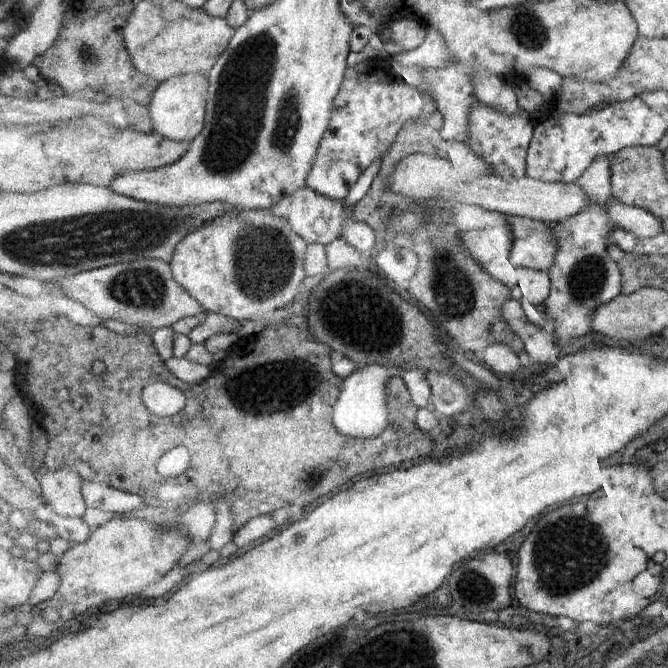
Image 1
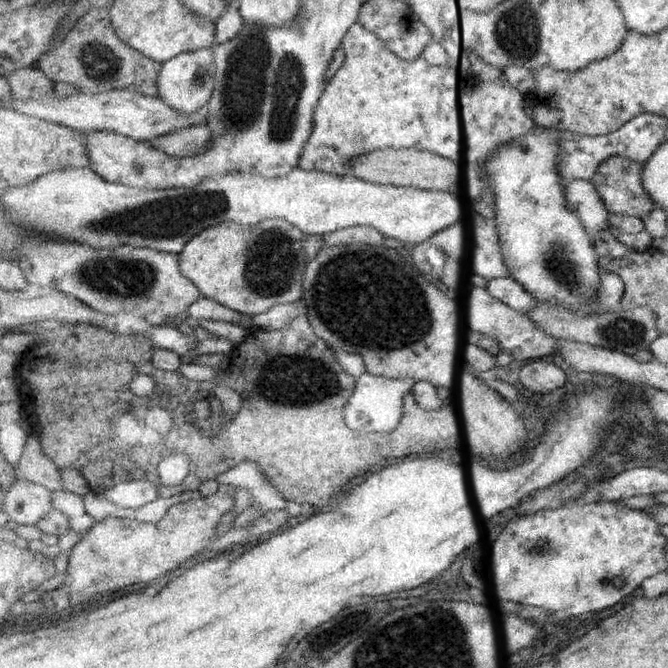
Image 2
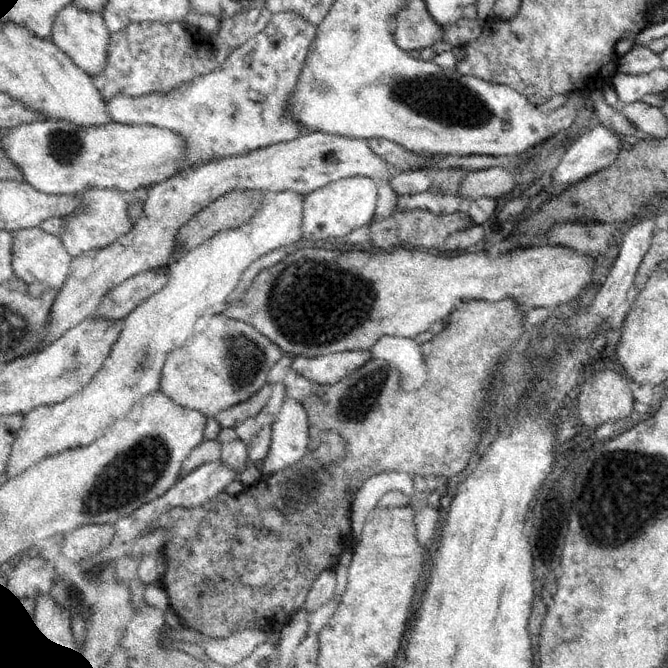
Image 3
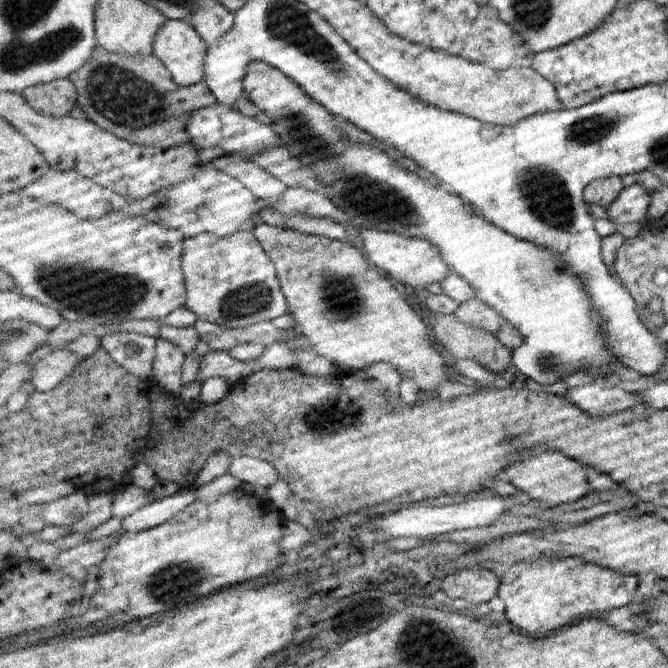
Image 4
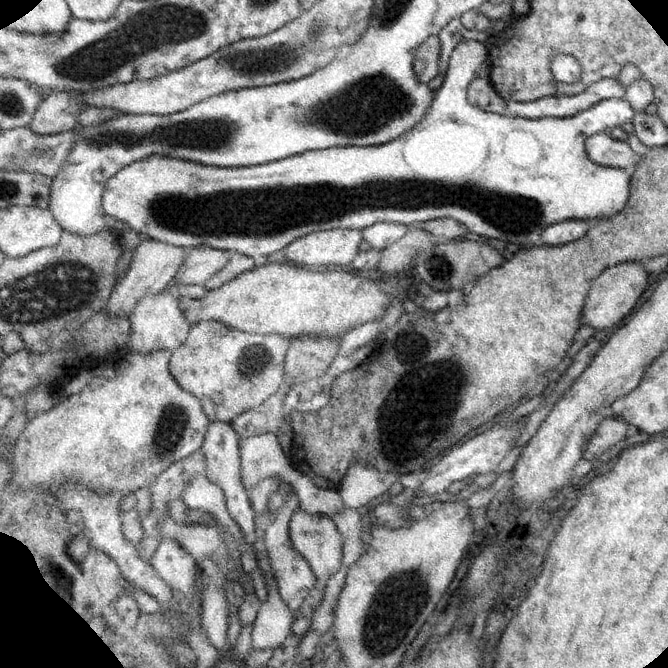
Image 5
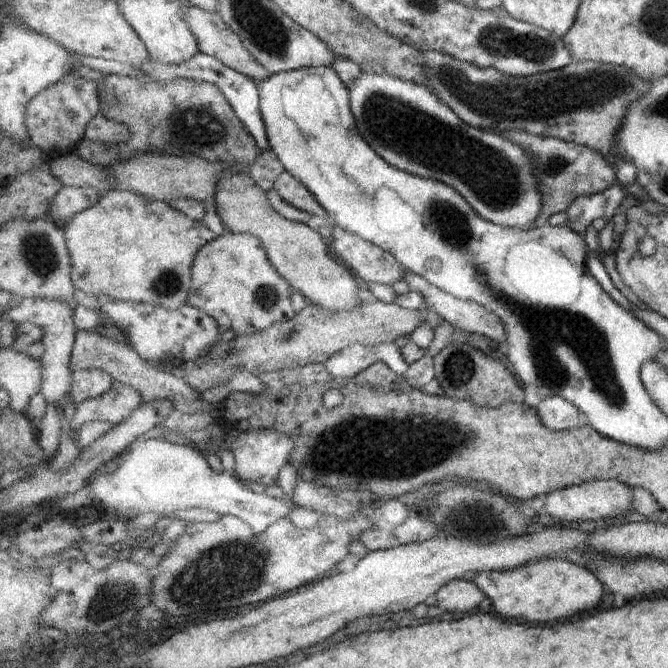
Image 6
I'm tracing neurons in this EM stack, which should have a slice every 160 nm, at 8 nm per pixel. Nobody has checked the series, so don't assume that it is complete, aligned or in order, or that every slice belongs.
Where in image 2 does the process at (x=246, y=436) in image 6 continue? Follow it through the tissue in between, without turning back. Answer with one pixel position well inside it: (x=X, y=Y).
(x=264, y=495)

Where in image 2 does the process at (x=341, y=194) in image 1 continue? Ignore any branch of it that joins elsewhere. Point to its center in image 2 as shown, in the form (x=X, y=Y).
(x=378, y=101)

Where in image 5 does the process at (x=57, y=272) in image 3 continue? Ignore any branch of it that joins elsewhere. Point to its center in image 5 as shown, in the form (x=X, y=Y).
(x=18, y=231)

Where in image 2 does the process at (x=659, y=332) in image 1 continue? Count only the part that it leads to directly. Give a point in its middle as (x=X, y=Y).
(x=631, y=331)

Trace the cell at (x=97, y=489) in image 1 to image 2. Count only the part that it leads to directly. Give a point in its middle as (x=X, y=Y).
(x=136, y=494)

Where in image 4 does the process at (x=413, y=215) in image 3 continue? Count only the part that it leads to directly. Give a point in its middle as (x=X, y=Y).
(x=465, y=342)

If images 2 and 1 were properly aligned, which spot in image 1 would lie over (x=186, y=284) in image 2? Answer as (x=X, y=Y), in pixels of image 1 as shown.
(x=183, y=296)

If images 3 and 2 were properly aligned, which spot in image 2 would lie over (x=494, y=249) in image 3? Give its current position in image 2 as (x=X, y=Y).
(x=489, y=394)

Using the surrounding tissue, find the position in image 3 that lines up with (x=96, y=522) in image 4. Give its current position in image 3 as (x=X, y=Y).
(x=307, y=636)

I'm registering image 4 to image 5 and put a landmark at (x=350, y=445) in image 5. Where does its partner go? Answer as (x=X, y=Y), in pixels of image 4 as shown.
(x=272, y=427)

